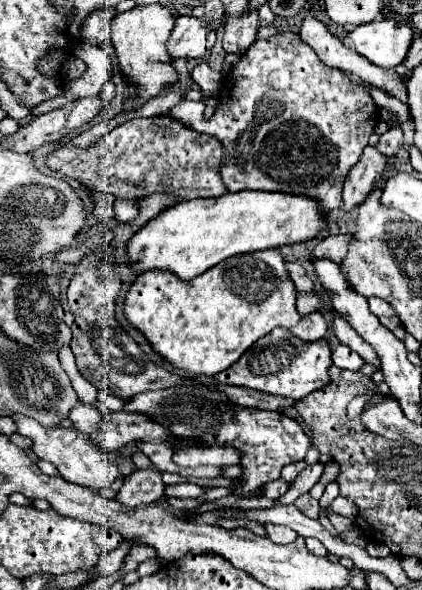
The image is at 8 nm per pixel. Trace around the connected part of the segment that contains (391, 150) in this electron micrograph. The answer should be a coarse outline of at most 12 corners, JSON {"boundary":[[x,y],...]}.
{"boundary":[[391,127],[375,145],[385,157],[403,147],[401,127]]}

